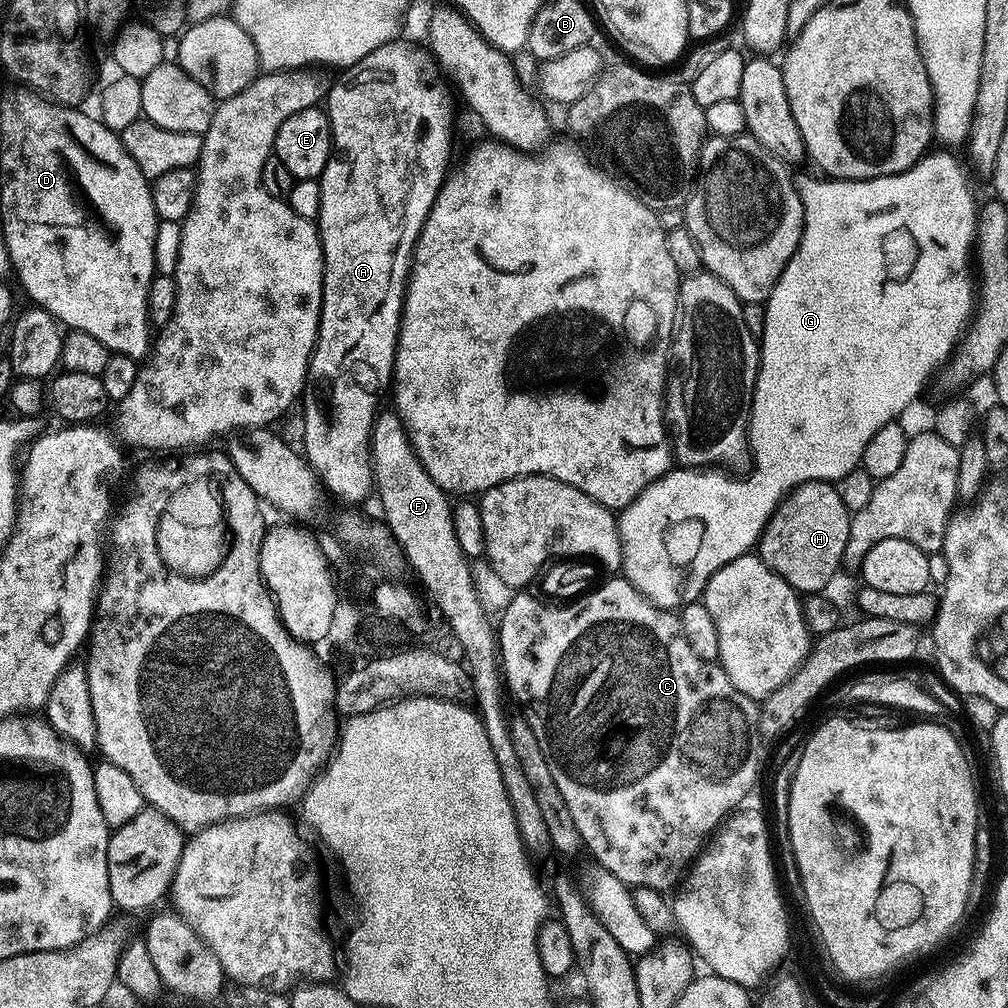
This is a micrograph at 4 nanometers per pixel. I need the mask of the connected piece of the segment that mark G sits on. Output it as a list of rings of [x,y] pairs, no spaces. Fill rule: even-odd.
[[[929,151],[921,156],[918,163],[912,168],[907,168],[905,172],[899,172],[893,176],[879,176],[873,180],[852,180],[849,182],[824,182],[828,184],[808,184],[802,188],[802,199],[804,202],[804,236],[800,239],[798,250],[790,258],[790,262],[782,270],[782,274],[778,278],[778,282],[774,286],[774,290],[768,296],[764,304],[765,310],[765,332],[764,336],[758,340],[760,349],[760,369],[756,372],[756,385],[752,387],[752,399],[750,401],[750,411],[748,414],[748,451],[750,453],[750,464],[753,464],[756,469],[749,474],[745,480],[735,480],[732,476],[727,476],[727,471],[717,470],[712,466],[703,468],[689,468],[687,466],[673,467],[662,478],[658,478],[653,484],[648,484],[646,490],[642,490],[642,494],[638,494],[638,498],[634,498],[634,502],[630,502],[630,506],[626,506],[619,513],[618,523],[620,525],[620,541],[622,542],[622,554],[624,555],[624,563],[622,565],[623,579],[632,583],[639,592],[641,592],[651,604],[656,604],[659,608],[667,608],[669,610],[679,610],[685,604],[695,604],[704,595],[704,587],[708,584],[708,579],[717,572],[722,566],[726,566],[730,562],[734,562],[734,558],[751,553],[757,547],[760,535],[764,533],[764,527],[768,524],[768,519],[772,517],[773,510],[778,507],[780,501],[800,484],[806,482],[814,482],[815,480],[826,480],[835,482],[841,480],[846,474],[850,474],[854,469],[860,467],[860,459],[866,450],[866,442],[870,442],[870,438],[874,438],[874,434],[878,434],[878,430],[882,430],[882,426],[893,423],[900,415],[915,402],[920,396],[920,391],[924,388],[924,383],[932,376],[932,371],[936,367],[939,369],[956,352],[958,345],[961,343],[962,337],[970,328],[970,321],[974,316],[974,296],[972,300],[972,268],[974,272],[974,245],[977,243],[976,238],[976,223],[978,221],[978,201],[972,193],[972,188],[968,185],[968,176],[964,173],[964,168],[951,156],[948,152]]]

